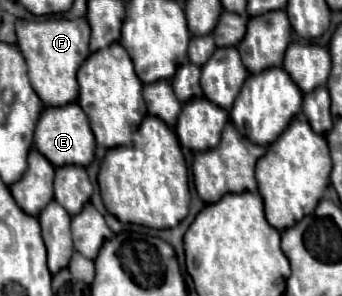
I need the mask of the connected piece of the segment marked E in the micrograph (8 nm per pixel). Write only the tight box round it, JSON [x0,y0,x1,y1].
[35,103,95,167]

